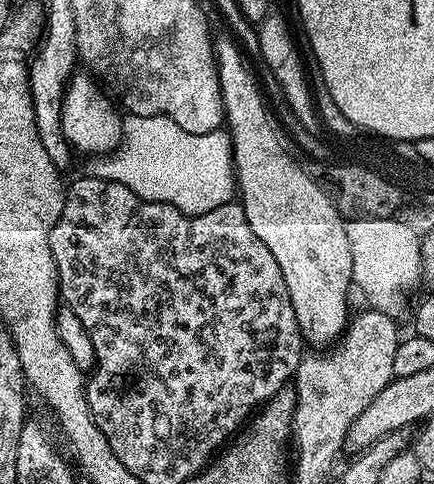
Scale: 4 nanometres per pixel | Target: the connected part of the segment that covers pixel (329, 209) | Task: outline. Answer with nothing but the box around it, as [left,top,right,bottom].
[214,38,353,349]

